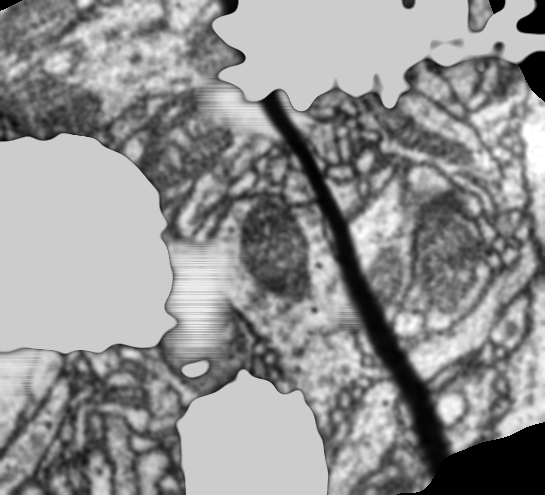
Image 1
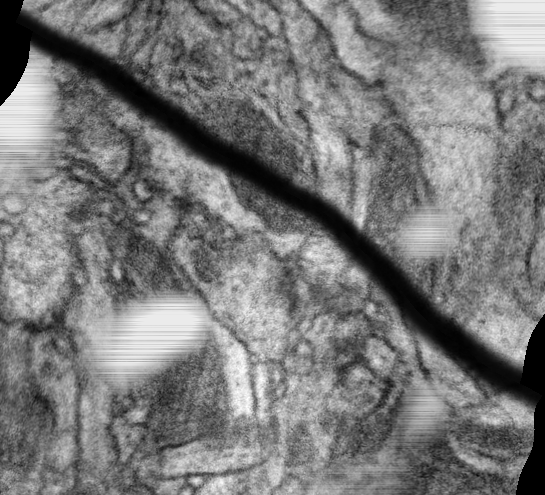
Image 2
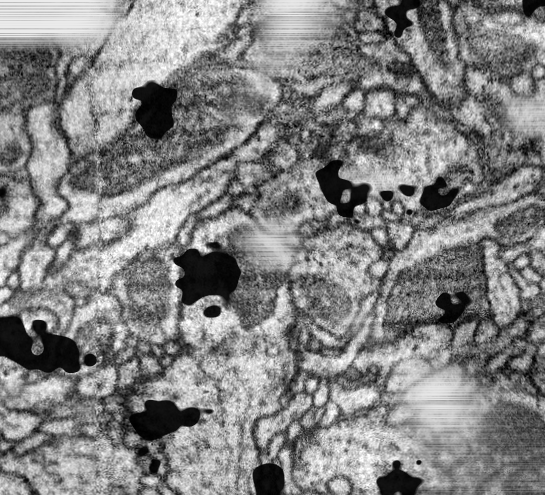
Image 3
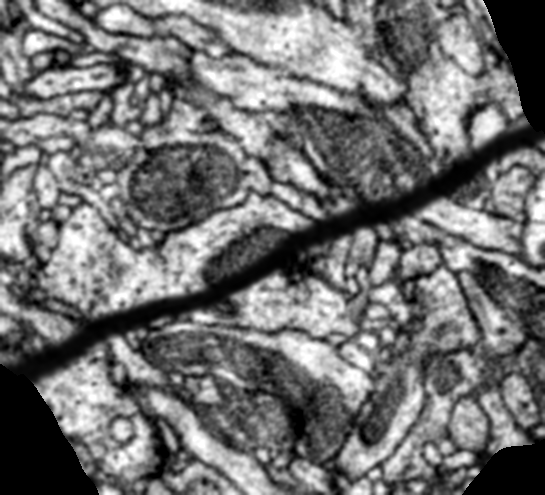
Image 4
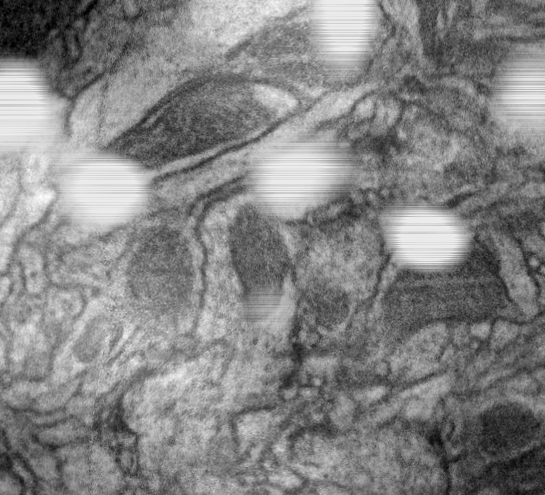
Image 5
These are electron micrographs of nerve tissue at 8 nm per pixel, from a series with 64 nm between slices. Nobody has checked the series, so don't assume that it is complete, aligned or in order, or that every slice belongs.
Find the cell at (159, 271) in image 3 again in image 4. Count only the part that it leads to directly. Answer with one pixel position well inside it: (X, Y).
(177, 177)

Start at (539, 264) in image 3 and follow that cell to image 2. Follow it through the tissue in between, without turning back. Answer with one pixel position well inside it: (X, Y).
(299, 445)

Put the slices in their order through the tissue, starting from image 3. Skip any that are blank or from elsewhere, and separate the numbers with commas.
3, 5, 2, 4, 1

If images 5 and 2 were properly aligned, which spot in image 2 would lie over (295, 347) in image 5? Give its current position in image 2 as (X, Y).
(189, 205)

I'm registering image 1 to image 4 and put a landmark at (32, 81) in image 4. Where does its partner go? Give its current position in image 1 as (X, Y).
(96, 483)

